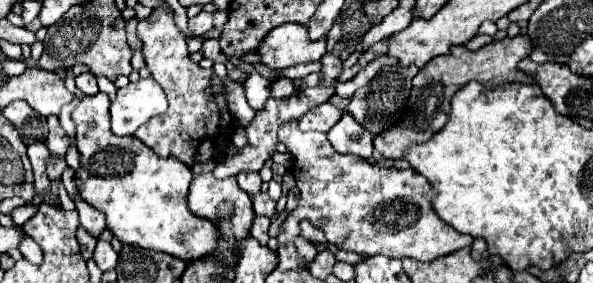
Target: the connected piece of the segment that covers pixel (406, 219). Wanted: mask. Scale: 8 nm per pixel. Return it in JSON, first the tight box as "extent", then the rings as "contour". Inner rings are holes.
{"extent":[278,120,474,262],"contour":[[[298,120],[284,122],[278,130],[278,140],[284,142],[288,152],[294,156],[292,174],[302,194],[298,208],[286,220],[310,220],[326,234],[328,244],[362,256],[408,256],[420,262],[430,262],[474,242],[472,236],[456,232],[436,216],[436,210],[432,208],[436,190],[424,176],[420,176],[412,168],[386,170],[372,166],[360,156],[338,154],[328,142],[326,134],[302,132],[298,128]],[[342,200],[348,204],[348,208],[344,210],[346,214],[338,214],[342,212],[338,208],[338,202]],[[324,202],[336,202],[336,206],[332,204],[332,214],[326,210]]]}

